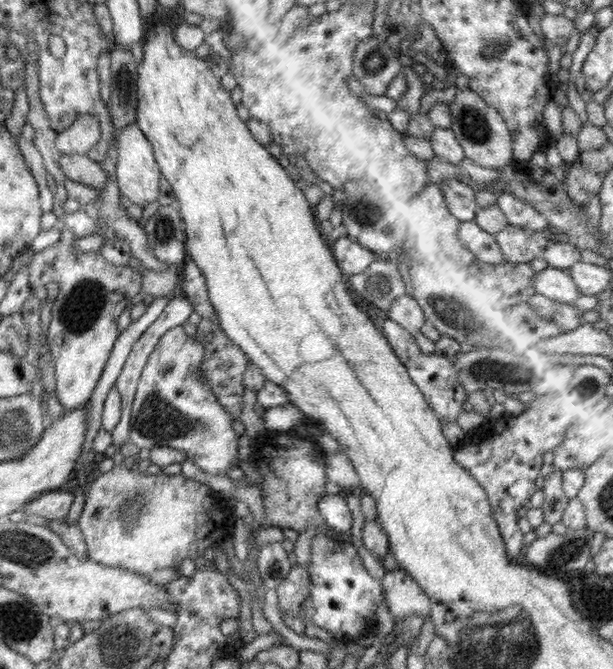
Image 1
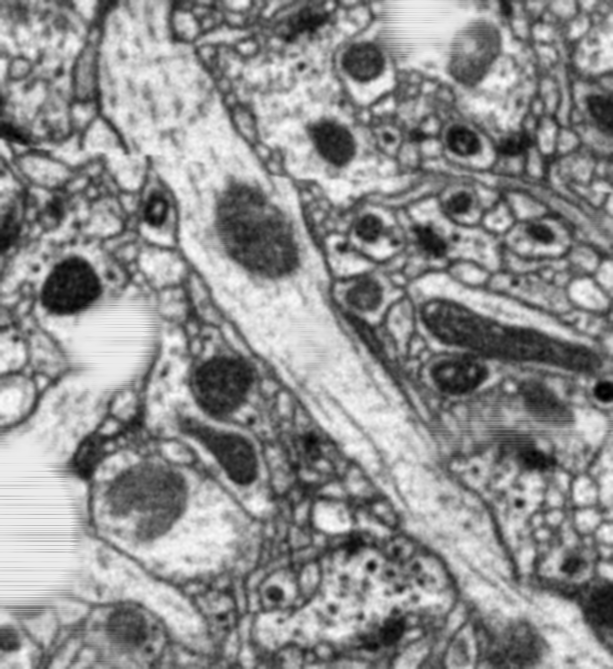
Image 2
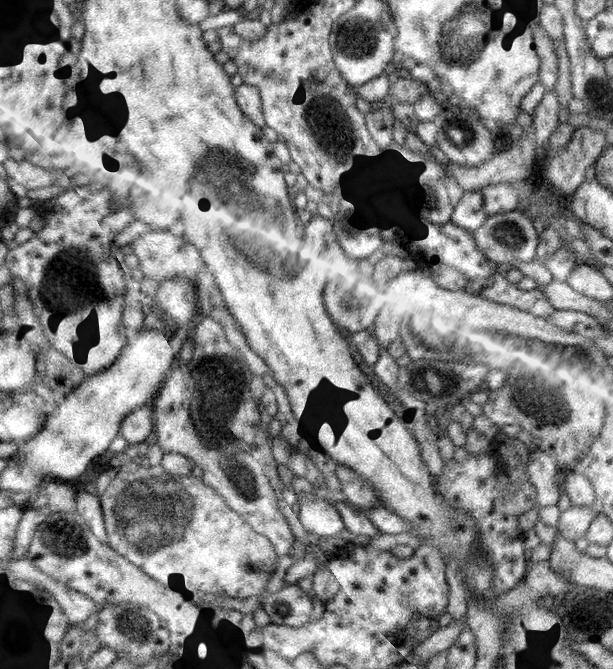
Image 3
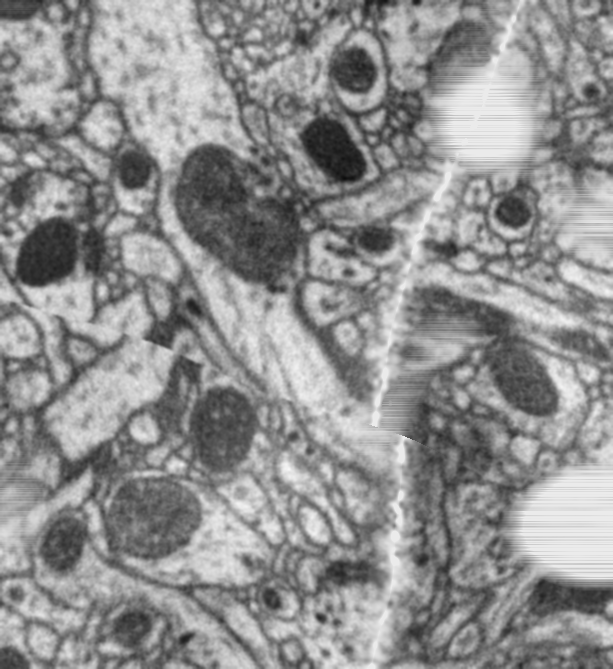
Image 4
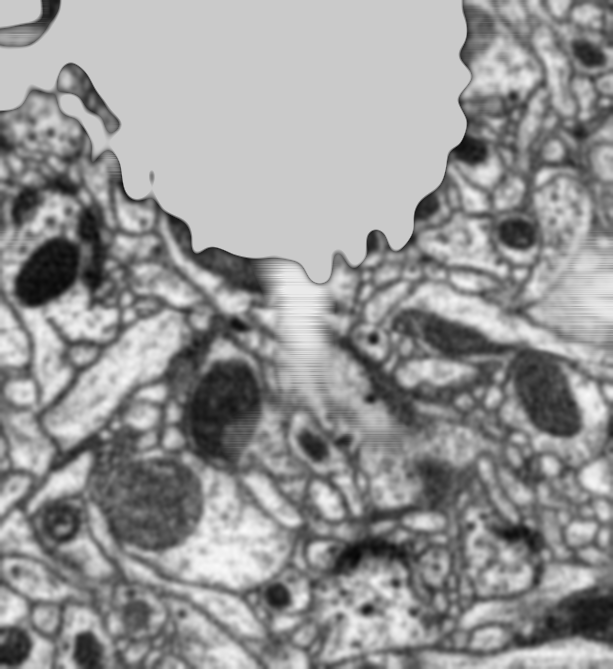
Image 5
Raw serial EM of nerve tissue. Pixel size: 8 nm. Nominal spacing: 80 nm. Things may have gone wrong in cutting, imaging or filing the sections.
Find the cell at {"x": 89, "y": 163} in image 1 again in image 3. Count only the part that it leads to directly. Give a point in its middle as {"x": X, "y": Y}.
{"x": 30, "y": 177}

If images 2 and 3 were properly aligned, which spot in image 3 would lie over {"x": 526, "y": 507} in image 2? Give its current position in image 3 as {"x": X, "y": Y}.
{"x": 519, "y": 506}

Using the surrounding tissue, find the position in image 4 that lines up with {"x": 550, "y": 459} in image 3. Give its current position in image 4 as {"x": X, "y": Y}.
{"x": 536, "y": 443}

